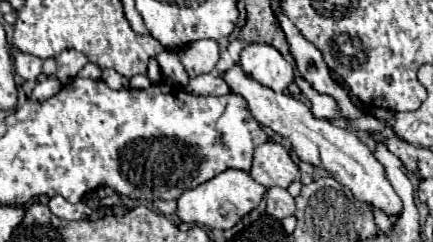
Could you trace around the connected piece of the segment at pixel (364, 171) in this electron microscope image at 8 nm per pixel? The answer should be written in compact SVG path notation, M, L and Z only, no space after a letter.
M234 64L230 70L222 72L220 78L226 80L226 84L230 86L230 92L242 96L248 102L250 114L254 116L254 120L260 126L272 128L274 132L278 132L292 144L292 150L300 156L300 160L326 170L342 186L348 186L358 200L384 210L388 216L398 216L398 212L402 210L400 198L396 196L394 188L386 180L382 164L374 158L370 148L356 134L352 134L346 128L334 126L330 120L316 118L304 102L292 98L290 94L284 94L284 92L276 94L274 90L254 82L252 78L242 74L242 68L238 64Z

